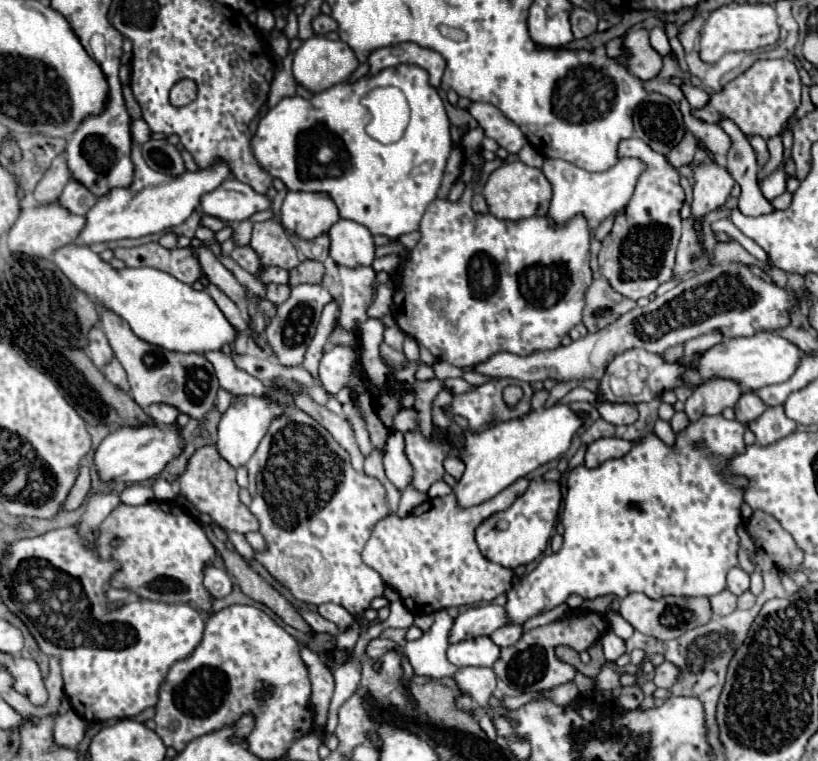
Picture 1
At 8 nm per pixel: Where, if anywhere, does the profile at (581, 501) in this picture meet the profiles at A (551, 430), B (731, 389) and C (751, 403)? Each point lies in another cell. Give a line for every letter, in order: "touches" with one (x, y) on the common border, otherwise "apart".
A: apart
B: touches (705, 415)
C: touches (740, 423)

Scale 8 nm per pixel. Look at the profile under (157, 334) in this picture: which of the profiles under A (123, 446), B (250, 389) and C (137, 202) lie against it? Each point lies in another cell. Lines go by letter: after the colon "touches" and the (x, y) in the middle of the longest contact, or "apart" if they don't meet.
A: apart
B: touches (210, 350)
C: touches (82, 244)

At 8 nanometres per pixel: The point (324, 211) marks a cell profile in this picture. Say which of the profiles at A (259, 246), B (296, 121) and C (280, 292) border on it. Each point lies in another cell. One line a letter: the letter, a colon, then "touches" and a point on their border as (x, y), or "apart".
A: touches (283, 228)
B: touches (320, 192)
C: apart

